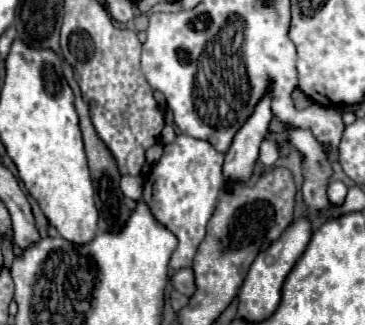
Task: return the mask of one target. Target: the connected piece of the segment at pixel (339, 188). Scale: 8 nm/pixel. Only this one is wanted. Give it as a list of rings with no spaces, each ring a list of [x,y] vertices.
[[[335,180],[335,182],[329,184],[327,194],[329,194],[329,202],[331,202],[331,206],[343,206],[345,196],[347,196],[347,186],[345,186],[343,182],[337,182],[337,180]]]

